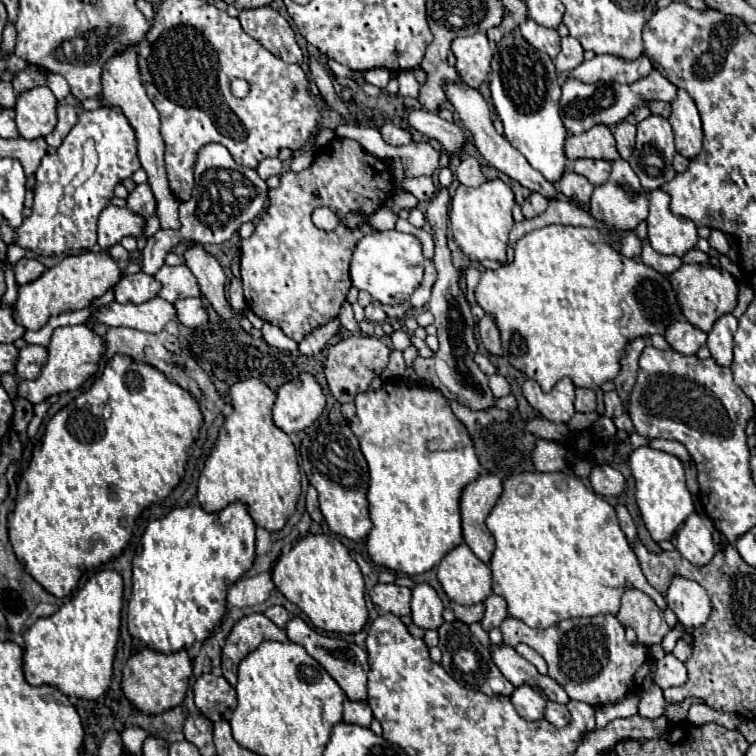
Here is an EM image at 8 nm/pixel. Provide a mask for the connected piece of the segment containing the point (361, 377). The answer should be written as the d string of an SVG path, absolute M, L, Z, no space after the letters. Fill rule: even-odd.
M352 334L346 336L342 340L338 340L334 346L328 348L328 358L324 364L324 372L326 372L326 380L330 386L332 396L340 402L354 402L354 398L362 392L366 392L366 388L370 386L370 382L382 374L382 370L388 364L388 354L390 348L376 336L362 336L362 334Z

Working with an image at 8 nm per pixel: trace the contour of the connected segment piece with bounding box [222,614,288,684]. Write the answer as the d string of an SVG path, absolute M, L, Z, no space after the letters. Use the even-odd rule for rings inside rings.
M250 614L244 616L228 634L226 644L222 648L222 658L230 662L230 678L232 684L236 680L236 670L242 658L246 658L250 652L254 652L260 642L264 640L276 640L286 642L286 632L280 630L274 622L270 622L264 614Z

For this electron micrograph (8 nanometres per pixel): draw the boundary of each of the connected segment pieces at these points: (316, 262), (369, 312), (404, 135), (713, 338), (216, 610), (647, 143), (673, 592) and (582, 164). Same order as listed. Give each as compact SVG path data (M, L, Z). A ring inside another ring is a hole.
M334 138L330 144L326 144L324 148L316 152L310 168L298 174L288 170L280 176L280 180L282 180L280 186L268 192L270 206L266 214L260 218L260 222L256 224L254 234L242 240L240 268L242 268L244 298L250 310L256 316L260 316L264 322L278 326L288 338L300 342L316 326L322 326L328 320L338 316L340 306L346 300L346 292L352 286L350 274L348 274L352 250L362 236L376 232L370 224L348 228L342 220L352 212L362 218L368 218L370 214L374 214L390 198L394 190L394 178L390 174L388 162L368 154L360 142L348 140L348 138ZM318 206L328 206L332 212L336 212L336 216L340 218L340 224L336 230L326 232L312 224L310 216L312 216L312 210Z
M370 304L370 306L366 306L366 320L370 320L370 322L384 322L386 320L386 314L384 314L384 310L378 306L378 304Z
M384 124L384 126L380 128L380 134L382 134L382 138L384 138L388 144L392 144L392 146L404 146L404 144L412 142L410 130L404 130L404 128L396 126L396 124Z
M724 314L716 320L714 328L708 332L708 350L712 354L712 360L718 366L730 366L732 364L732 336L738 328L738 320L732 314Z
M232 502L226 508L222 508L222 512L206 512L200 506L184 506L184 508L174 508L168 516L160 518L160 520L152 520L148 524L148 528L144 530L144 536L140 540L138 552L134 554L134 576L132 576L132 598L128 602L128 630L132 636L136 636L138 640L142 640L146 646L158 650L158 652L176 652L182 648L192 646L196 640L206 640L212 630L218 626L218 622L222 620L222 616L226 614L224 608L224 600L226 600L226 592L228 588L242 578L244 572L248 572L252 568L254 562L254 540L256 540L256 524L248 512L248 506L244 502Z
M650 116L638 124L638 140L630 156L630 166L644 190L652 192L676 176L672 168L674 154L674 134L668 120Z
M672 576L666 602L686 628L702 626L712 610L708 592L698 582L684 576Z
M576 160L572 168L576 174L584 176L594 186L602 186L610 178L612 162L610 160Z

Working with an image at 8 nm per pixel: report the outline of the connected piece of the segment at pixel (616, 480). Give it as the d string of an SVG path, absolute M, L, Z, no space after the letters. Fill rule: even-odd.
M600 464L590 474L590 484L596 494L604 498L616 498L624 490L624 476L610 464Z

